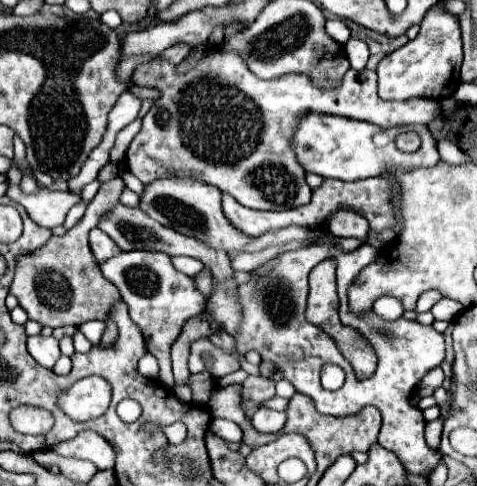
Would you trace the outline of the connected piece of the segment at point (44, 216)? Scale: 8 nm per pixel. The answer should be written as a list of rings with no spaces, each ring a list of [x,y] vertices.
[[[11,187],[11,199],[21,203],[27,215],[41,227],[63,225],[67,211],[81,201],[79,195],[69,191],[47,191],[39,189],[35,195],[25,195],[19,187]]]

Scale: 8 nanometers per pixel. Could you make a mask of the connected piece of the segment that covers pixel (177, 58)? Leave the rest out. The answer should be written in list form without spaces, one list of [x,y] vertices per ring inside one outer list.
[[[177,43],[177,45],[173,45],[173,47],[169,47],[169,49],[165,49],[159,57],[163,57],[163,59],[167,59],[167,61],[171,61],[171,63],[175,63],[175,65],[179,65],[187,55],[189,55],[189,51],[191,51],[191,47],[189,45],[183,45],[183,43]]]

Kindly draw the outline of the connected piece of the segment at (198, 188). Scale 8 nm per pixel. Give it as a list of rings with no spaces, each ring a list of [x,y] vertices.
[[[161,177],[145,185],[145,191],[139,201],[139,209],[143,209],[149,217],[159,221],[161,225],[167,225],[187,237],[195,237],[213,249],[241,249],[245,243],[251,241],[251,237],[237,233],[235,227],[229,225],[229,221],[223,217],[221,211],[221,191],[213,185],[207,185],[203,181],[197,181],[193,177]]]

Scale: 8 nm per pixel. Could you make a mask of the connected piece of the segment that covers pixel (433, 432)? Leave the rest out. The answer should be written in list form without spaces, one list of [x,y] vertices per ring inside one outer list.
[[[447,411],[445,415],[441,415],[441,417],[435,419],[435,421],[427,421],[427,425],[425,425],[425,441],[429,449],[439,449],[443,423],[445,423],[445,419],[447,419],[449,415],[451,415],[451,411]]]

